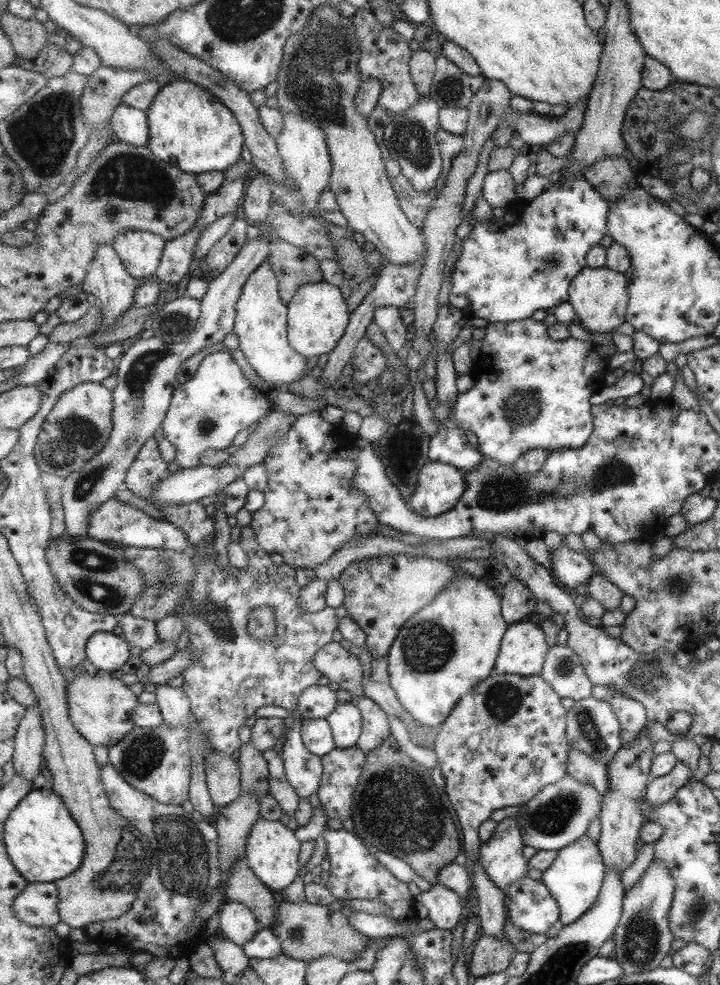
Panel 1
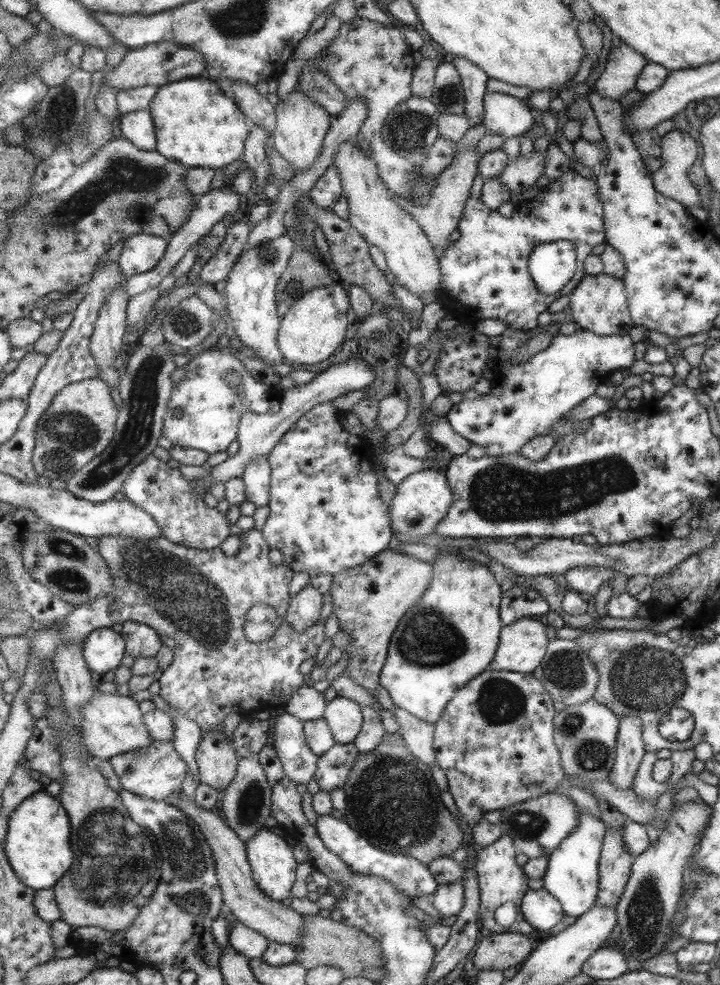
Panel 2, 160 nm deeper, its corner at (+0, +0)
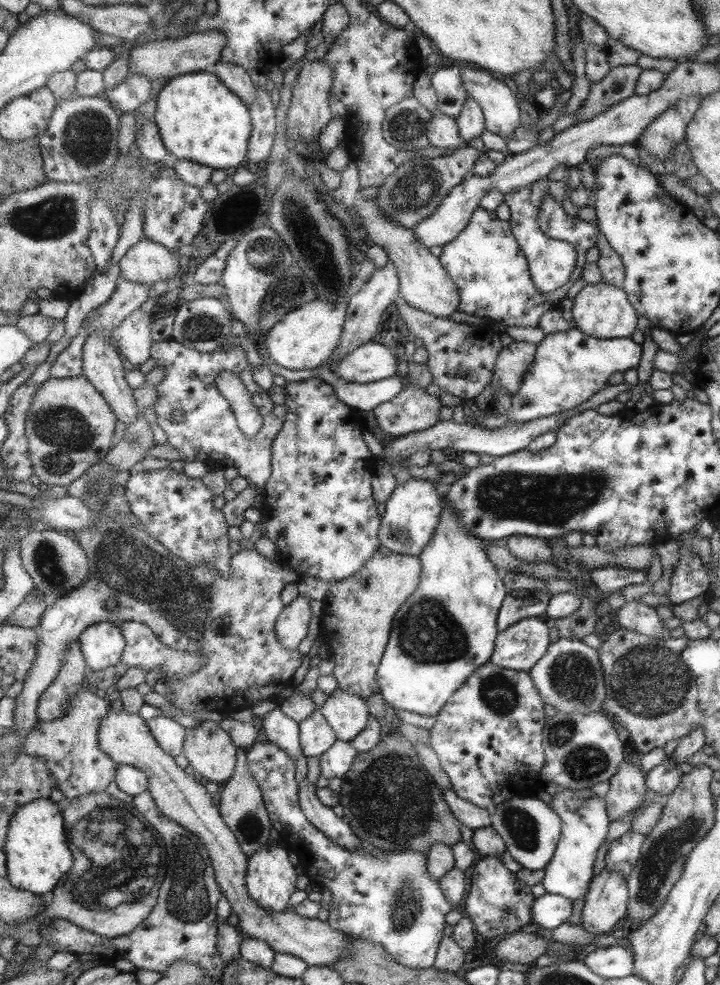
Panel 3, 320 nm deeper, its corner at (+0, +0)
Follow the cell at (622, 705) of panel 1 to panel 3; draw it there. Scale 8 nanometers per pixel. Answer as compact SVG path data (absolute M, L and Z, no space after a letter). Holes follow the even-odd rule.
M626 755L619 772L609 782L605 799L611 821L624 818L640 808L646 795L645 775L633 764L633 758Z

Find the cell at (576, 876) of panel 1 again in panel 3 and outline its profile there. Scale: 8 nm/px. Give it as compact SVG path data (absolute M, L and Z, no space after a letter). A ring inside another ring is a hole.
M563 789L552 796L550 804L562 817L562 835L542 885L548 894L559 894L573 902L585 899L594 880L593 864L597 860L597 852L604 844L612 823L606 799L594 794L591 789Z

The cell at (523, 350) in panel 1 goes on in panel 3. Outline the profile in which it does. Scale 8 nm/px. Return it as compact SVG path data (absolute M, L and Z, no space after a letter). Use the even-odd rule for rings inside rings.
M576 326L563 332L546 334L543 340L537 345L538 352L535 362L526 374L519 394L512 398L512 406L509 408L507 414L502 416L493 409L481 412L483 418L481 418L480 423L475 423L475 426L487 430L497 430L497 428L503 428L503 426L515 424L515 422L527 423L545 416L561 415L568 410L572 410L572 408L578 407L579 404L587 402L587 400L593 398L599 390L607 388L609 378L611 378L615 372L625 372L625 370L631 370L631 368L636 369L637 366L639 366L639 358L641 358L641 345L634 342L631 338L599 339L598 337L583 332L582 329Z

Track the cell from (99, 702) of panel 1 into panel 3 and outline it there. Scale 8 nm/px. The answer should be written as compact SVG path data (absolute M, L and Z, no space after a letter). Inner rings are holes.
M126 710L110 712L101 725L99 736L103 752L111 756L118 765L135 765L150 777L148 790L162 812L171 820L178 821L183 828L190 829L204 842L214 861L216 880L224 896L231 902L233 913L239 916L239 925L244 936L267 942L276 954L291 954L302 958L310 967L327 967L344 956L351 955L351 944L347 940L349 935L331 928L327 921L309 919L289 910L273 913L251 899L251 892L247 889L250 859L239 844L238 837L222 817L217 797L209 794L205 785L199 783L196 773L187 774L185 768L175 762L174 756L158 743L150 725L142 716Z

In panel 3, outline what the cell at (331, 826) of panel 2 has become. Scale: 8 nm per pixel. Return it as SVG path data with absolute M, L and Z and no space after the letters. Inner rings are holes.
M303 779L299 788L302 809L311 824L314 824L318 829L322 829L340 847L346 849L365 848L363 840L358 837L358 833L354 831L354 828L351 828L351 825L344 817L337 816L333 812L333 808L323 804L323 801L319 798L318 788L315 783Z

